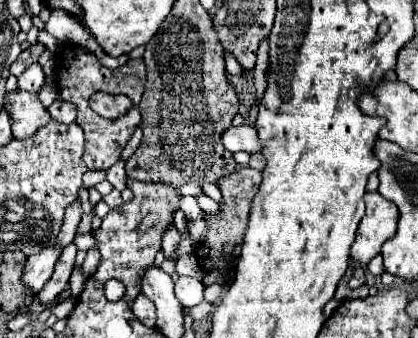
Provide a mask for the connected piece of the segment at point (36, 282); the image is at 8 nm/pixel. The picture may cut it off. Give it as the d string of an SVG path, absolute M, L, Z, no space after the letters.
M50 244L50 246L44 246L38 254L28 256L24 276L22 276L24 286L28 286L34 294L38 294L38 290L42 290L42 286L50 280L50 274L60 254L62 254L62 246Z

